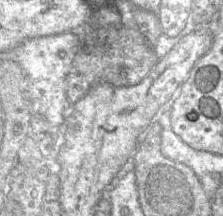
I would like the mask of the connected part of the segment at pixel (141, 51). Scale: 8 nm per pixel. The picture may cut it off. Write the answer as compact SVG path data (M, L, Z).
M119 28L118 37L110 46L84 46L75 54L65 80L67 99L75 104L98 83L116 87L137 85L158 61L154 46L138 28Z

